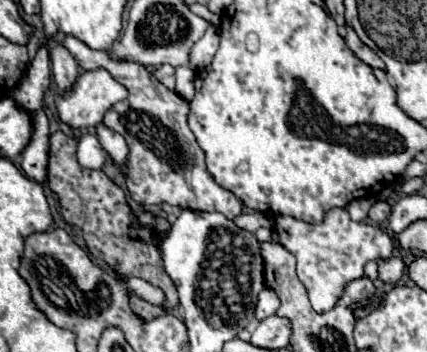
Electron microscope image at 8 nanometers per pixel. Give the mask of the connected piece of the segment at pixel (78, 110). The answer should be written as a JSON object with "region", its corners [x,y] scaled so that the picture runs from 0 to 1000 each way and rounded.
{"region":[[[244,193],[201,199],[197,210],[187,210],[187,222],[169,256],[159,256],[131,278],[131,307],[136,307],[141,341],[155,347],[159,358],[206,364],[206,358],[225,358],[230,347],[239,347],[248,313],[262,307],[272,290],[290,284],[295,273],[300,273],[295,250],[286,239],[276,239],[276,227],[267,227]]]}

